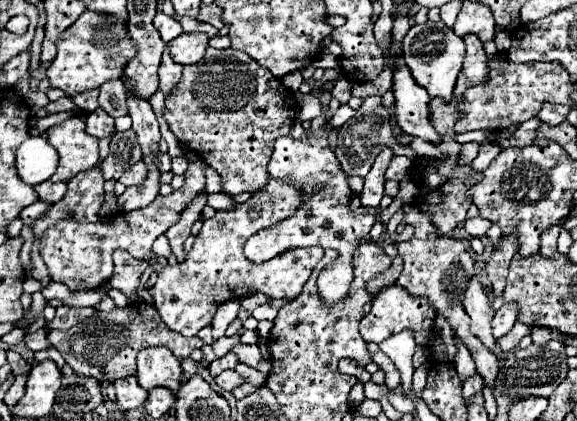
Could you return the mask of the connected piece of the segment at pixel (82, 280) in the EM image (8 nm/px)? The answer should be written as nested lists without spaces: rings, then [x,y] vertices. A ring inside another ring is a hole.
[[[189,163],[189,169],[185,171],[183,187],[173,191],[167,197],[163,195],[155,197],[143,209],[135,209],[129,213],[121,211],[97,223],[59,221],[43,233],[39,247],[42,259],[49,269],[51,281],[63,283],[71,291],[97,289],[101,283],[107,283],[113,275],[113,251],[115,249],[125,249],[137,259],[145,259],[151,253],[153,241],[177,221],[181,209],[185,209],[185,205],[193,201],[193,193],[201,193],[201,191],[205,191],[205,167],[201,163]]]

